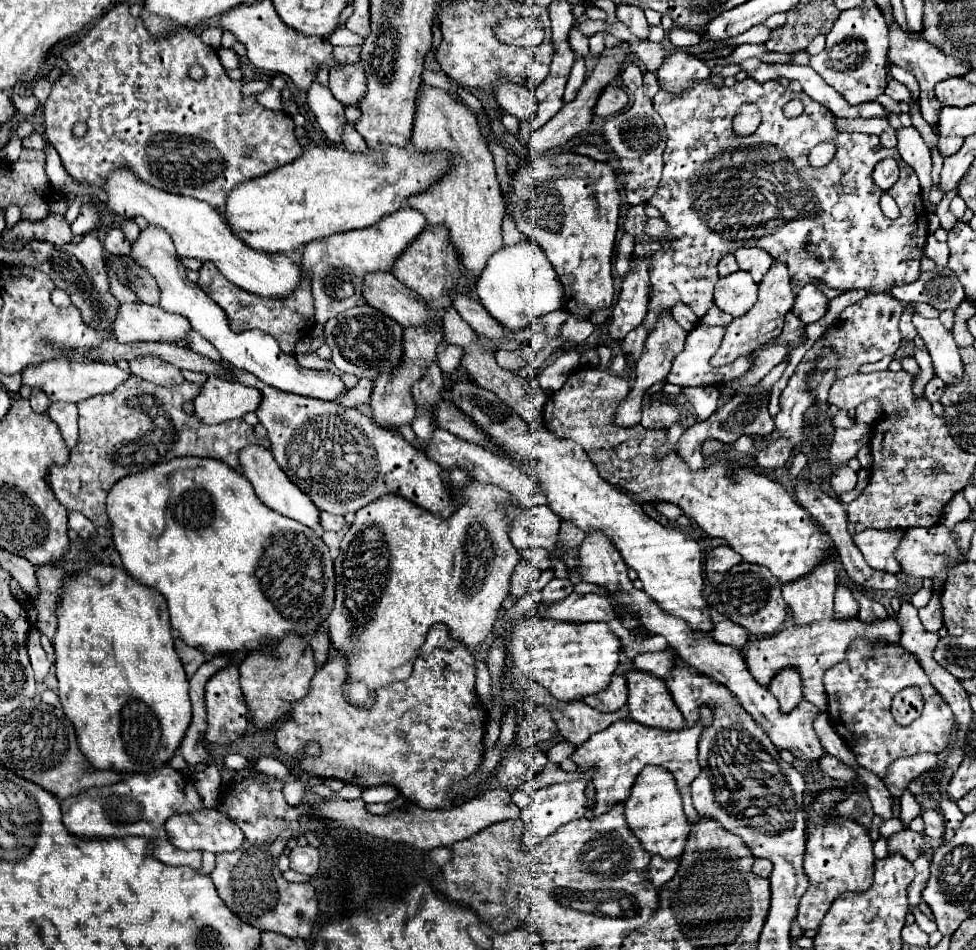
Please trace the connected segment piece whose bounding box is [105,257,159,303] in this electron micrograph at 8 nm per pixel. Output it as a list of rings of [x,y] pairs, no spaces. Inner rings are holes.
[[[107,257],[107,261],[105,261],[107,271],[117,275],[121,285],[127,285],[129,289],[133,289],[135,295],[139,297],[139,301],[159,303],[159,287],[157,287],[155,277],[145,267],[139,267],[131,257],[121,257],[117,261],[115,259],[117,257]]]

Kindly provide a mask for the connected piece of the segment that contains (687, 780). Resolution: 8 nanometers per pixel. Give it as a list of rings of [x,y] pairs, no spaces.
[[[703,705],[703,707],[699,707],[699,721],[693,727],[685,725],[675,731],[665,731],[665,729],[653,729],[653,727],[641,725],[637,721],[615,721],[607,729],[593,733],[571,755],[573,763],[579,769],[597,767],[597,773],[593,775],[593,785],[597,791],[597,795],[595,795],[597,807],[593,809],[593,815],[605,813],[609,809],[609,805],[625,801],[629,797],[629,789],[631,789],[635,777],[639,775],[639,771],[645,765],[661,765],[661,767],[669,769],[673,773],[679,789],[691,785],[695,775],[699,775],[699,765],[695,765],[697,741],[699,741],[703,729],[711,725],[711,721],[713,721],[713,713],[707,705]]]

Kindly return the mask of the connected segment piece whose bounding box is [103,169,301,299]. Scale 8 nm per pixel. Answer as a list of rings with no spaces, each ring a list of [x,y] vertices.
[[[113,169],[103,183],[103,189],[109,197],[107,205],[113,213],[117,213],[123,219],[135,219],[139,215],[145,217],[149,225],[163,229],[171,237],[179,257],[213,261],[231,283],[239,285],[245,291],[251,291],[259,297],[283,299],[289,293],[293,293],[301,281],[301,267],[297,263],[293,263],[283,253],[265,253],[247,247],[245,241],[231,233],[233,229],[225,221],[225,217],[199,199],[161,191],[145,183],[143,179],[139,181],[139,177],[131,169]]]

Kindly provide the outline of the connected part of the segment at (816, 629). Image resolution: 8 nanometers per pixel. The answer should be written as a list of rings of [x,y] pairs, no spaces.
[[[889,615],[885,619],[875,619],[871,623],[865,623],[857,617],[851,619],[823,619],[819,623],[811,623],[811,625],[795,625],[789,623],[785,625],[777,635],[773,637],[765,637],[761,641],[753,641],[747,649],[745,649],[745,661],[747,667],[751,671],[751,675],[757,679],[757,683],[761,685],[769,685],[771,677],[785,667],[797,667],[801,671],[803,677],[803,695],[809,703],[813,703],[817,709],[825,711],[827,709],[827,693],[823,687],[823,673],[827,669],[831,669],[833,665],[845,661],[849,645],[855,639],[863,639],[867,643],[871,643],[871,647],[879,647],[879,645],[899,645],[901,639],[901,623],[897,621],[895,615]]]

